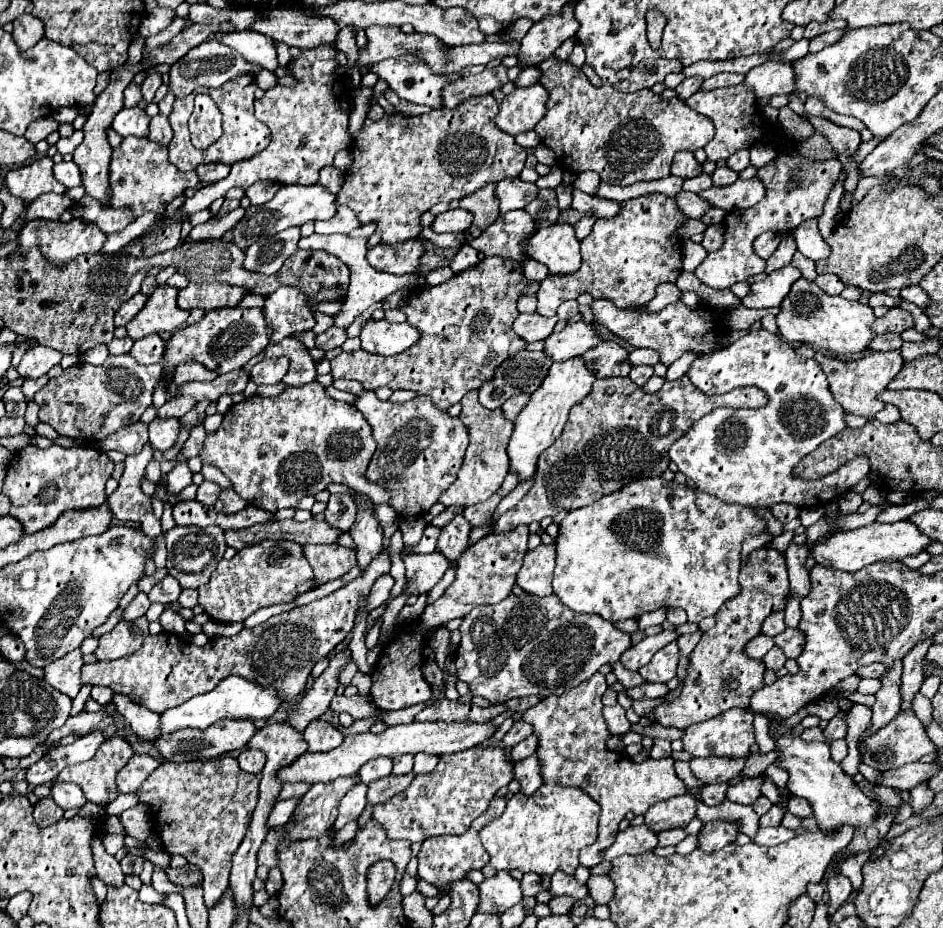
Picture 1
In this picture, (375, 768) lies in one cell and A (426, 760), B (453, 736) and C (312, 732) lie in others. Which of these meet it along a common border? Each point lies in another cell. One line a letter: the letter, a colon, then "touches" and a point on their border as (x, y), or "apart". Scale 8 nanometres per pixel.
A: apart
B: touches (373, 759)
C: apart

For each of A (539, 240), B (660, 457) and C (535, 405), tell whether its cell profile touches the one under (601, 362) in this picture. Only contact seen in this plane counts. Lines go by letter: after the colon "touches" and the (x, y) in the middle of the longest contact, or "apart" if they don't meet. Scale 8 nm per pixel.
A: apart
B: touches (613, 376)
C: touches (589, 367)

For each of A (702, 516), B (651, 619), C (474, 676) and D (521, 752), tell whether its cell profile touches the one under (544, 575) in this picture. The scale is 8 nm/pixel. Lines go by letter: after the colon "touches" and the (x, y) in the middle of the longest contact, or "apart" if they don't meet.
A: touches (554, 567)
B: apart
C: touches (539, 595)
D: apart

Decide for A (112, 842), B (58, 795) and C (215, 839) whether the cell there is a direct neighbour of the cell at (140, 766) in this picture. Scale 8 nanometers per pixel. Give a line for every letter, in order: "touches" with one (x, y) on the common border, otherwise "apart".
A: apart
B: apart
C: touches (148, 776)

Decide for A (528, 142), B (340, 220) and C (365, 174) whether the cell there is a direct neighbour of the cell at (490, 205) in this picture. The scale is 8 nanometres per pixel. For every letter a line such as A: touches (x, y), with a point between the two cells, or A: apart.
A: apart
B: apart
C: touches (477, 190)

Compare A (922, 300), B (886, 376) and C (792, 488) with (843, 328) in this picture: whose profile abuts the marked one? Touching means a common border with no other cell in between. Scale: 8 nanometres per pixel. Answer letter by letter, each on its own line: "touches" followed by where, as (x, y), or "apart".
A: apart
B: touches (841, 357)
C: touches (785, 339)

